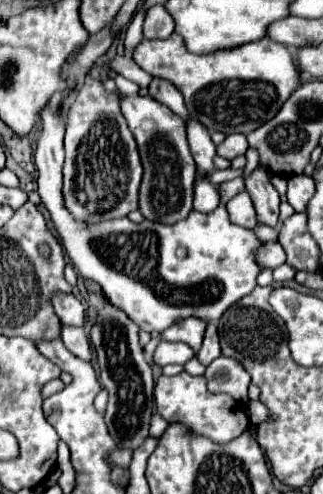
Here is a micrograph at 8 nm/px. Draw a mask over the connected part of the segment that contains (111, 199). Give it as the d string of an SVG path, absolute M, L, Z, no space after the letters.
M86 77L82 89L70 105L66 117L66 163L64 163L64 199L68 211L76 215L76 219L88 219L88 223L106 221L114 217L126 217L130 211L138 209L138 189L142 181L142 161L138 153L136 139L126 125L124 115L120 113L120 97L116 93L108 93L100 81Z

